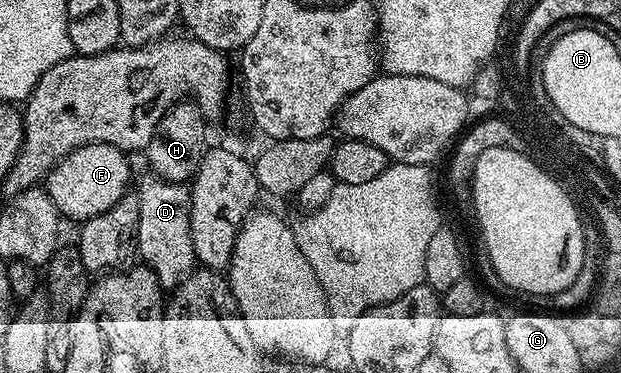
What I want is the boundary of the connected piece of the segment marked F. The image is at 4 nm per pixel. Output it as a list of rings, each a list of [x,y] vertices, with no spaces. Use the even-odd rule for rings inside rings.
[[[89,143],[59,159],[44,180],[58,214],[67,220],[85,221],[112,209],[128,193],[130,163],[126,159],[127,152],[107,143]]]

